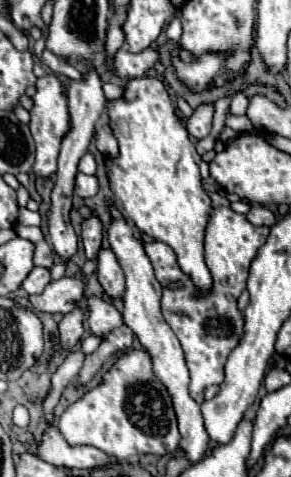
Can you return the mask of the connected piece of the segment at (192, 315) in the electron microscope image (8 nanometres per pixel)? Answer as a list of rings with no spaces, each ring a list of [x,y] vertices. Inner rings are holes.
[[[232,208],[212,210],[206,226],[206,264],[214,278],[214,290],[204,298],[196,298],[194,288],[182,288],[182,270],[176,264],[176,256],[172,248],[168,248],[162,242],[150,242],[144,246],[156,270],[156,278],[164,288],[162,314],[182,344],[190,378],[192,378],[190,396],[198,404],[204,402],[206,386],[220,384],[224,380],[226,358],[242,340],[244,316],[238,310],[236,300],[246,288],[250,262],[256,258],[256,252],[266,242],[268,234],[270,234],[270,228],[252,226],[244,214],[236,214]],[[170,284],[176,284],[176,288],[170,288]]]

